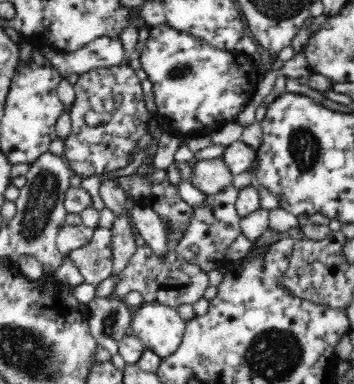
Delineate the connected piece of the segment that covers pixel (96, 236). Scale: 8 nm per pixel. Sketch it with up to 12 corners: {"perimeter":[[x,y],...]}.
{"perimeter":[[98,227],[91,240],[72,250],[86,284],[112,272],[111,229]]}

